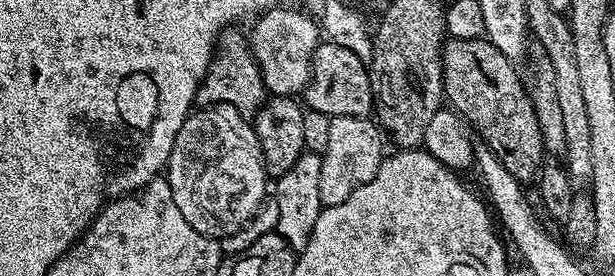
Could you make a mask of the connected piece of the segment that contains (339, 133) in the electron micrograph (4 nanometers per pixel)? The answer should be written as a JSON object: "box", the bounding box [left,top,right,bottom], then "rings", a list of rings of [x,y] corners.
{"box":[321,116,385,206],"rings":[[[362,116],[331,117],[329,146],[321,154],[323,158],[321,162],[321,202],[324,206],[345,202],[345,198],[349,198],[349,194],[355,189],[355,185],[369,182],[369,178],[373,178],[373,174],[377,174],[380,164],[385,159],[385,151],[383,152],[383,144],[379,141],[379,136],[381,137],[381,132],[374,119]]]}

